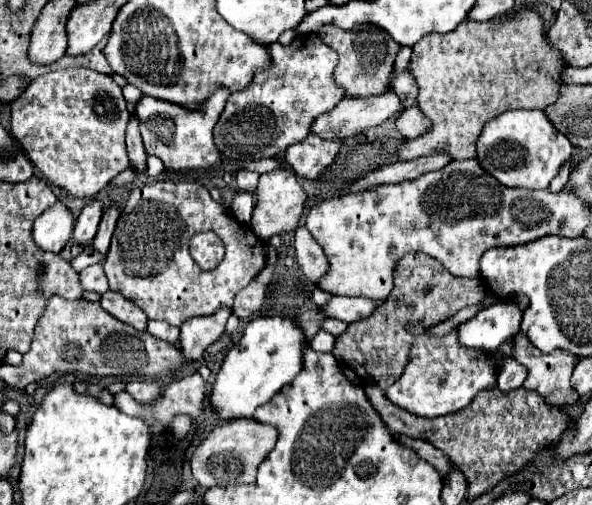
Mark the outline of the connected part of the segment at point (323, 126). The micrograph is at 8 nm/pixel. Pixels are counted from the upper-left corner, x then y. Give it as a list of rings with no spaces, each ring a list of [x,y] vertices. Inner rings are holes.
[[[389,90],[383,96],[373,96],[373,98],[343,98],[335,110],[329,110],[327,114],[319,114],[311,126],[311,134],[323,138],[323,140],[349,140],[355,134],[361,134],[373,126],[379,126],[391,116],[397,116],[401,112],[401,100],[393,90]]]

